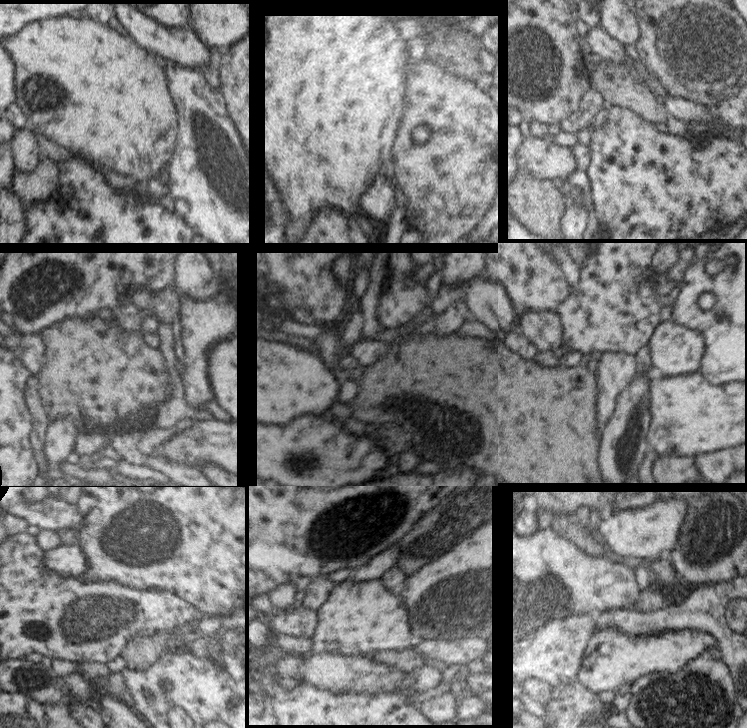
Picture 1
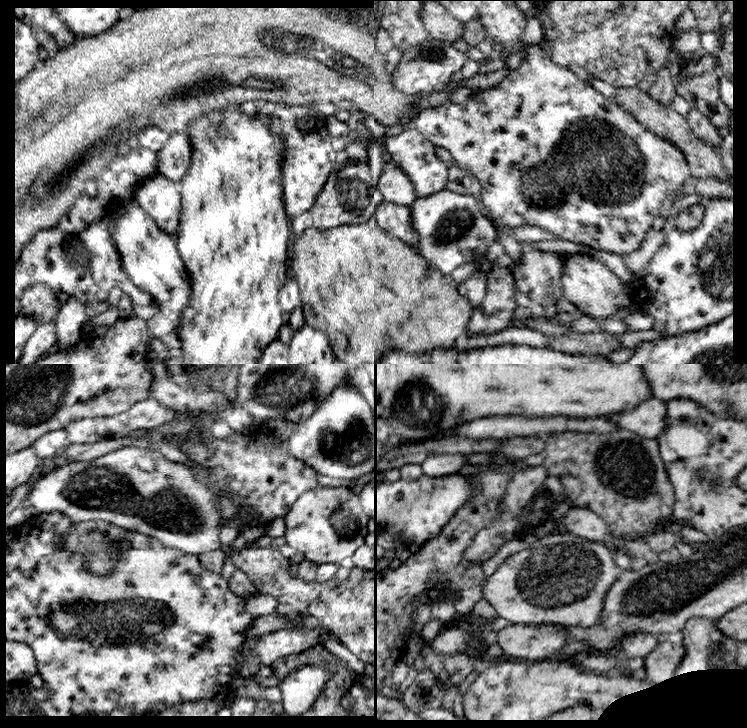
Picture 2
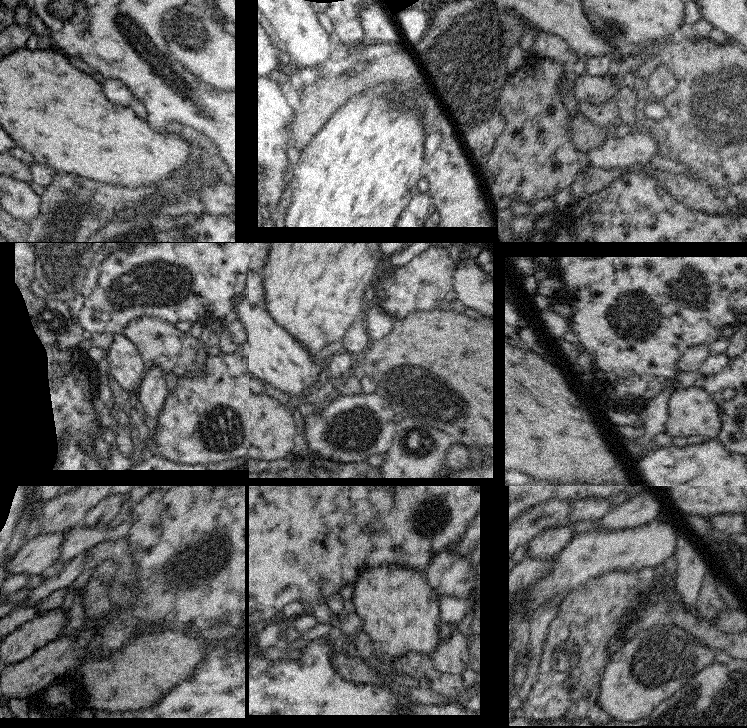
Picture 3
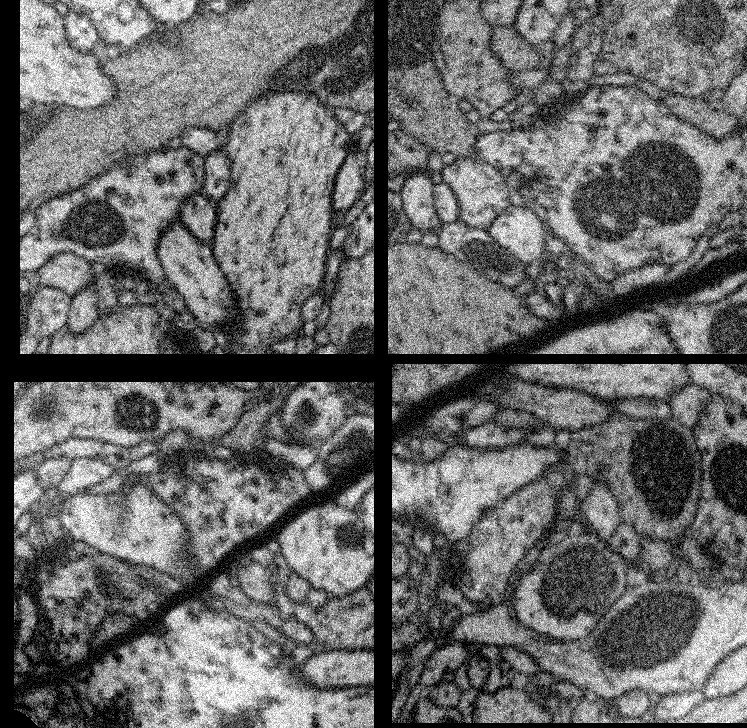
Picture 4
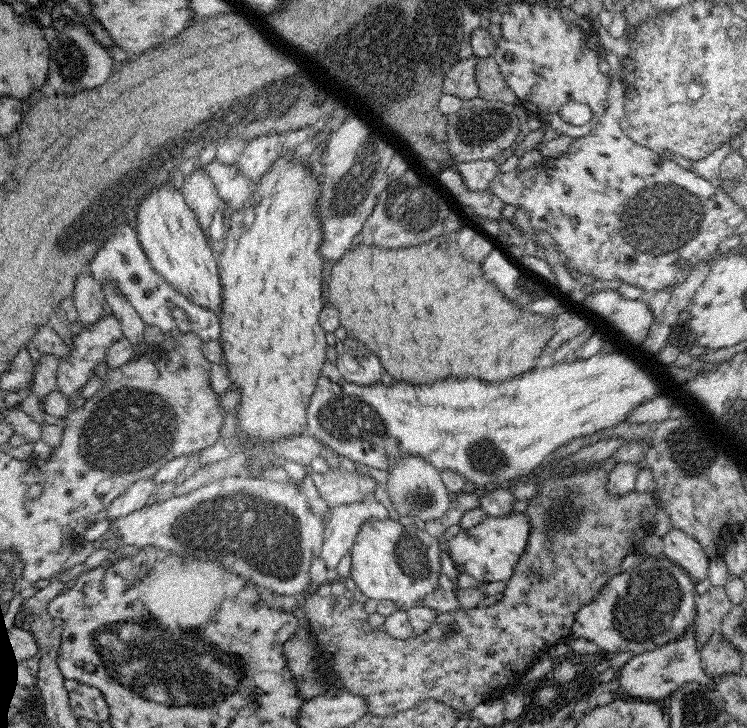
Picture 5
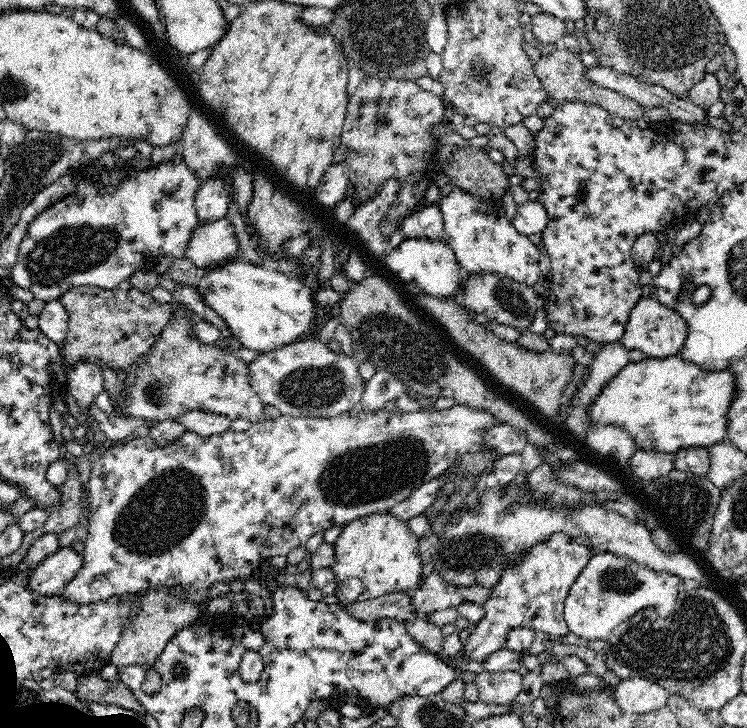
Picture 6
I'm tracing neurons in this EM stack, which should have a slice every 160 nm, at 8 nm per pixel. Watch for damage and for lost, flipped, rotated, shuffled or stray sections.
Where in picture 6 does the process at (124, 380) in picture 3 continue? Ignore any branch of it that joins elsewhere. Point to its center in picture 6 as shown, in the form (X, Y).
(53, 323)

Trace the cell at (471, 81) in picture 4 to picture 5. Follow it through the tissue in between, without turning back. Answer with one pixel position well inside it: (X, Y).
(461, 81)

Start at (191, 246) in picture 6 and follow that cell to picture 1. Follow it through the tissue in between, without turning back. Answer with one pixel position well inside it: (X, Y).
(205, 322)

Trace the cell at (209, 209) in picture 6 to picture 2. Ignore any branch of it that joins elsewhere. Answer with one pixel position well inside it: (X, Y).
(173, 163)

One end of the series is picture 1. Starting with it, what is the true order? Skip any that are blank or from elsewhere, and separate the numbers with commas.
1, 6, 3, 4, 2, 5

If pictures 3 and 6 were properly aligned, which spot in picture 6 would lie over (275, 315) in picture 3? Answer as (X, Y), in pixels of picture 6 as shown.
(238, 249)

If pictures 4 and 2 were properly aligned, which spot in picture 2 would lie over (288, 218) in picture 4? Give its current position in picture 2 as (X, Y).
(254, 207)

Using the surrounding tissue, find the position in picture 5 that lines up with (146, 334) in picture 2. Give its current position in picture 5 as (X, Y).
(211, 351)

